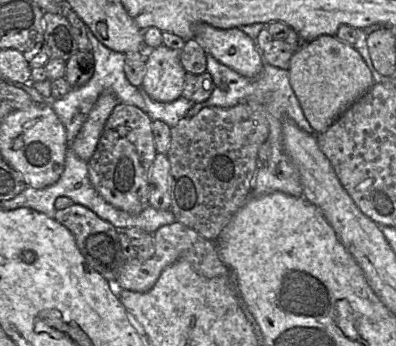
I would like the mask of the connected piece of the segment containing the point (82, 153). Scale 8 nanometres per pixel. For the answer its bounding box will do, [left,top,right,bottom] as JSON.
[73,90,118,162]

